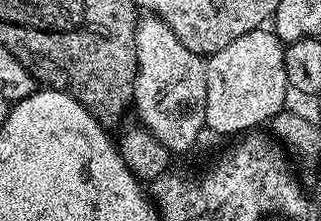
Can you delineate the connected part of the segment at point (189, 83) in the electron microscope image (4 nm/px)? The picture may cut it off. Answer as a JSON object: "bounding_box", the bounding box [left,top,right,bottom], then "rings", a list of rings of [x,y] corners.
{"bounding_box":[132,16,208,156],"rings":[[[144,16],[136,23],[136,36],[134,39],[134,47],[136,46],[136,79],[132,82],[132,98],[136,101],[136,112],[140,116],[139,123],[148,129],[149,132],[157,138],[167,150],[171,150],[173,155],[180,156],[184,154],[196,141],[200,138],[200,133],[205,133],[206,127],[206,76],[208,75],[208,67],[205,59],[199,54],[190,52],[190,48],[186,48],[186,44],[182,44],[182,40],[178,40],[178,36],[174,36],[174,32],[170,28],[170,24],[166,24],[163,20],[155,16]]]}

